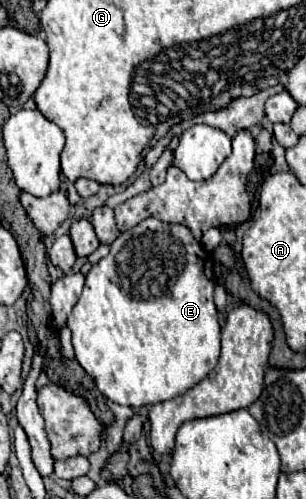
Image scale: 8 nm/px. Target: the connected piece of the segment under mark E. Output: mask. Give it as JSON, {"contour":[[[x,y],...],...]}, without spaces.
{"contour":[[[158,219],[140,221],[130,231],[120,233],[118,239],[110,245],[110,253],[102,261],[98,261],[90,269],[90,273],[86,275],[84,291],[82,291],[78,303],[74,305],[72,313],[68,315],[68,327],[72,331],[72,347],[74,347],[76,361],[94,379],[94,385],[98,387],[98,391],[106,399],[110,399],[118,405],[128,405],[128,407],[138,409],[138,407],[144,407],[144,405],[156,405],[156,403],[168,401],[176,395],[182,395],[184,391],[194,387],[198,381],[202,381],[216,367],[218,357],[220,357],[221,328],[220,323],[218,323],[218,311],[216,311],[216,305],[212,301],[214,285],[216,285],[216,281],[214,281],[214,273],[212,273],[212,255],[204,251],[204,247],[192,237],[188,227],[160,223]]]}

